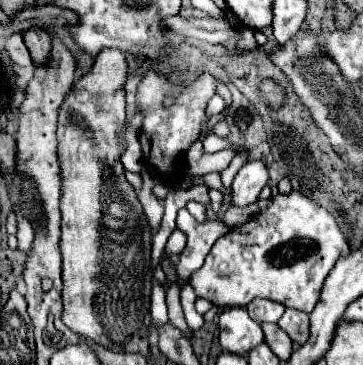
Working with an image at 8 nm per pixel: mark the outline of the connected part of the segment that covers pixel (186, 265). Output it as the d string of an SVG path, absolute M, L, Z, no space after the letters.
M186 208L178 210L176 228L180 228L188 238L186 248L182 250L182 254L178 256L178 262L176 262L178 284L182 286L184 282L188 282L190 274L196 272L204 264L204 256L210 252L214 242L218 238L226 236L230 232L230 228L222 220L210 220L210 222L198 224Z

